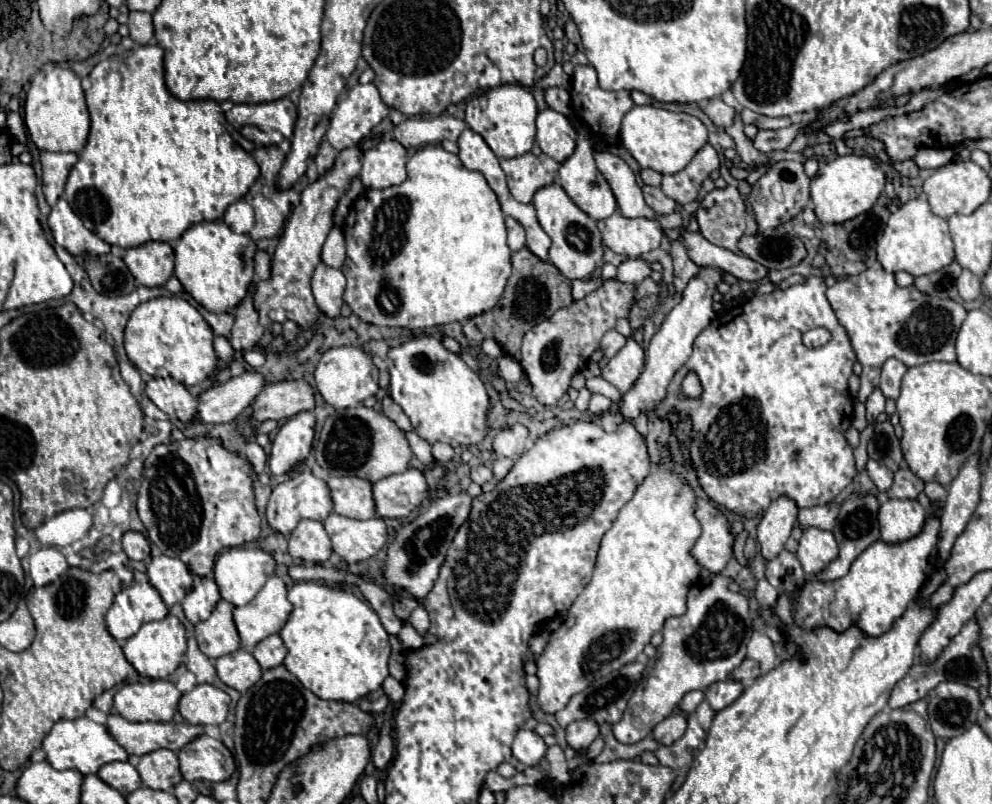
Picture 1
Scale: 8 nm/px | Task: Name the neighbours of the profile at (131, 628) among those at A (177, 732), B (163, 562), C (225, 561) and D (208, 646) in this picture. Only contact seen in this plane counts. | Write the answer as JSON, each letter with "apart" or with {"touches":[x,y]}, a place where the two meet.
{"A":"apart","B":{"touches":[158,594]},"C":"apart","D":"apart"}

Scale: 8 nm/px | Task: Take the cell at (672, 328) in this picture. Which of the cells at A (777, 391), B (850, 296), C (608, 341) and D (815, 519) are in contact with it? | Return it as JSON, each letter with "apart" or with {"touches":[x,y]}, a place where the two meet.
{"A":{"touches":[684,363]},"B":"apart","C":"apart","D":"apart"}

